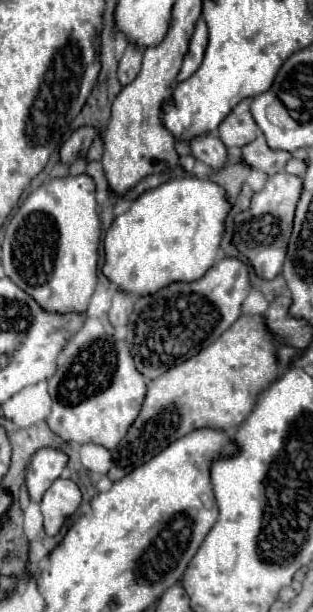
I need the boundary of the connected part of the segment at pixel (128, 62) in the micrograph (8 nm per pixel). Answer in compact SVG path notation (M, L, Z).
M127 47L125 53L123 53L123 59L119 61L119 71L117 71L117 77L119 77L119 83L125 87L127 83L131 83L139 71L141 71L141 59L143 59L143 51L135 49L135 47Z

